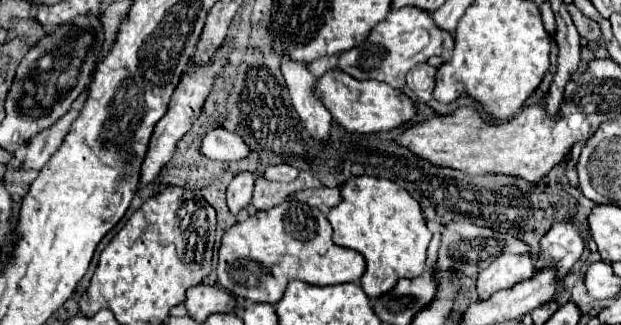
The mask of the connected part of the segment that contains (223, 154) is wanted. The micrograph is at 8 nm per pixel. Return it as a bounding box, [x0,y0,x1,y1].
[199,128,249,162]

